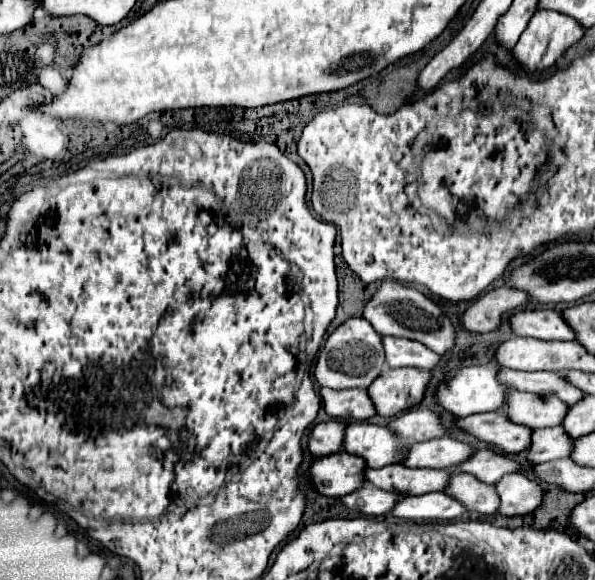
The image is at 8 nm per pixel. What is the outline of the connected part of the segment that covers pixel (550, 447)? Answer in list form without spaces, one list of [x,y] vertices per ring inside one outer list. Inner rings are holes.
[[[563,427],[555,429],[535,429],[535,445],[531,453],[523,453],[531,463],[545,463],[563,457],[571,457],[575,439]]]

